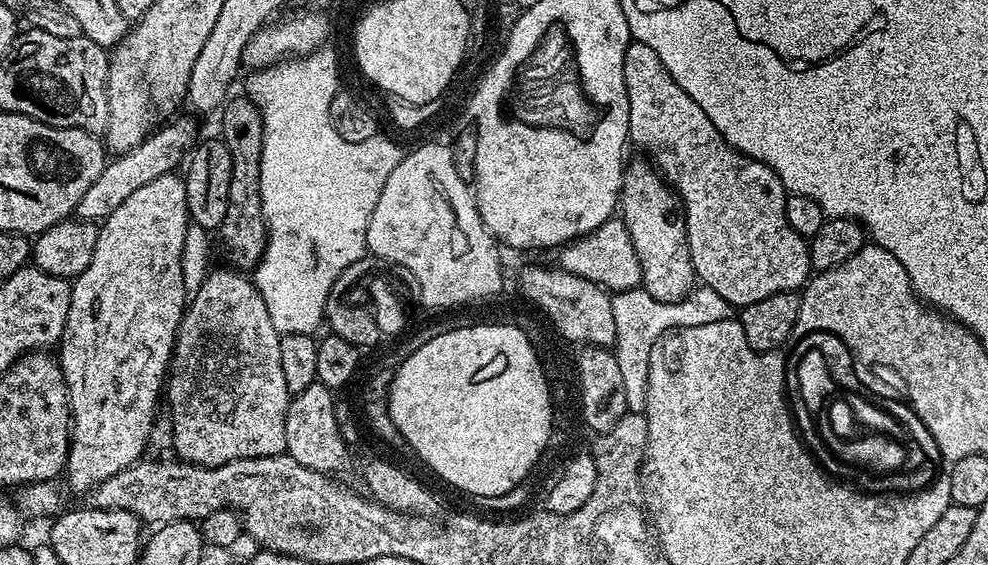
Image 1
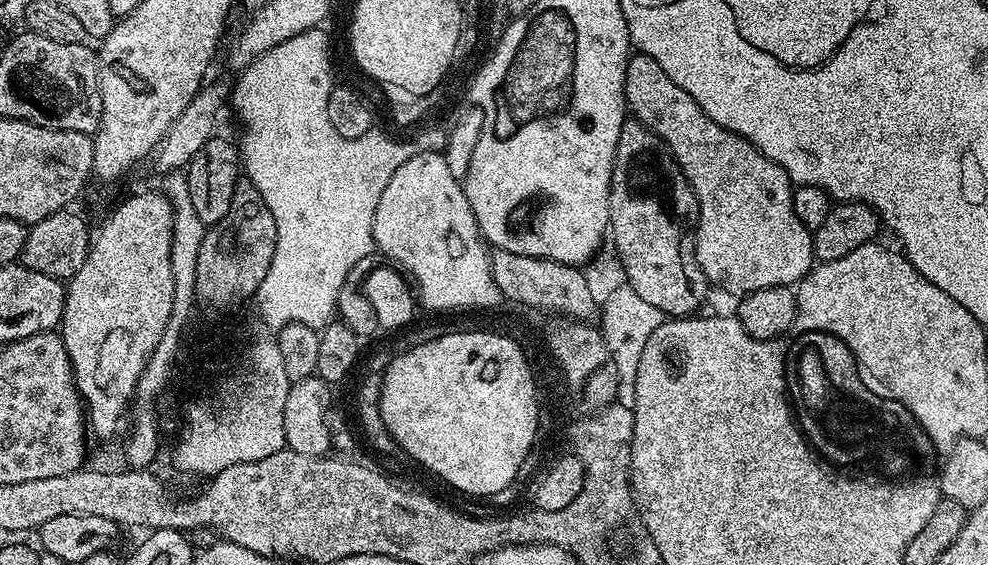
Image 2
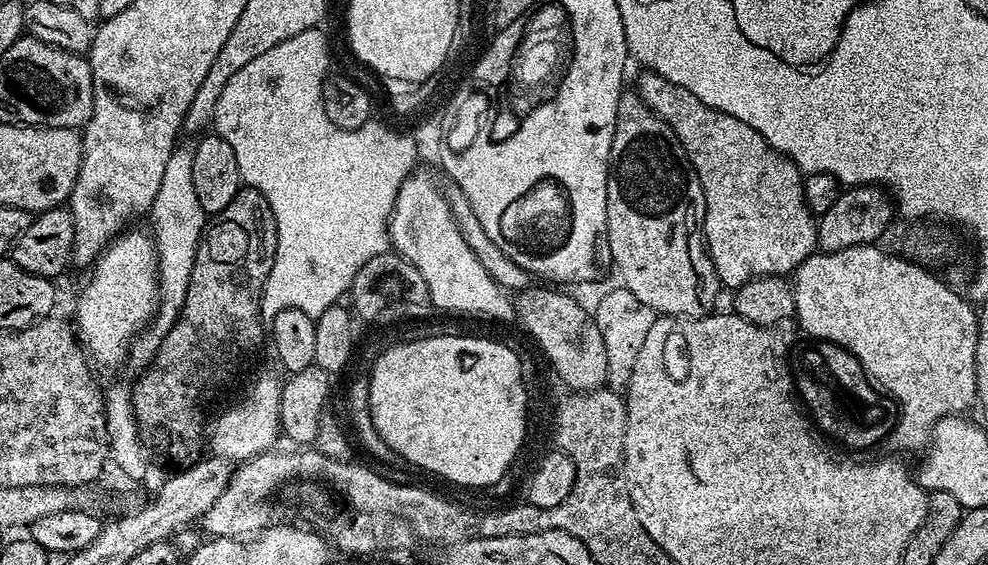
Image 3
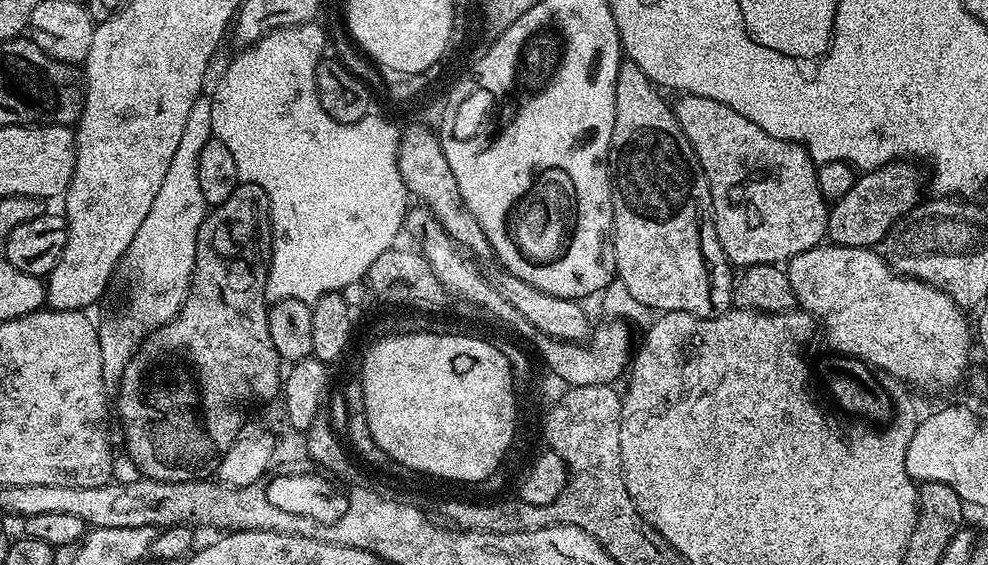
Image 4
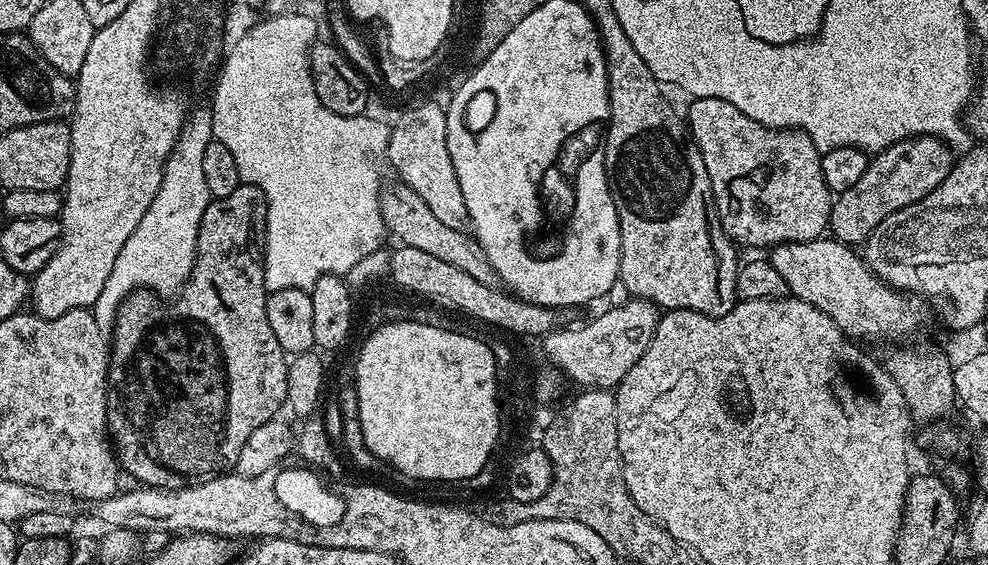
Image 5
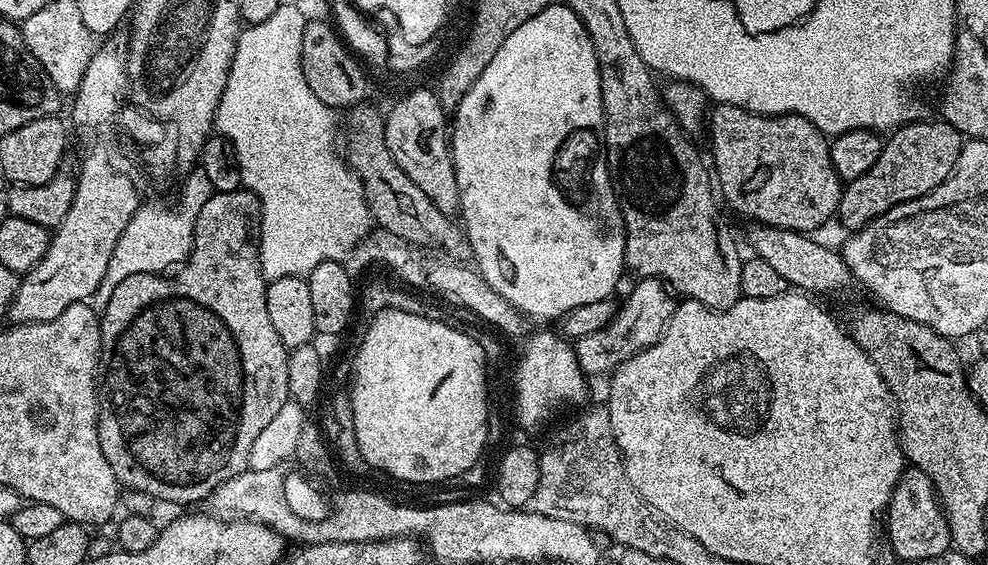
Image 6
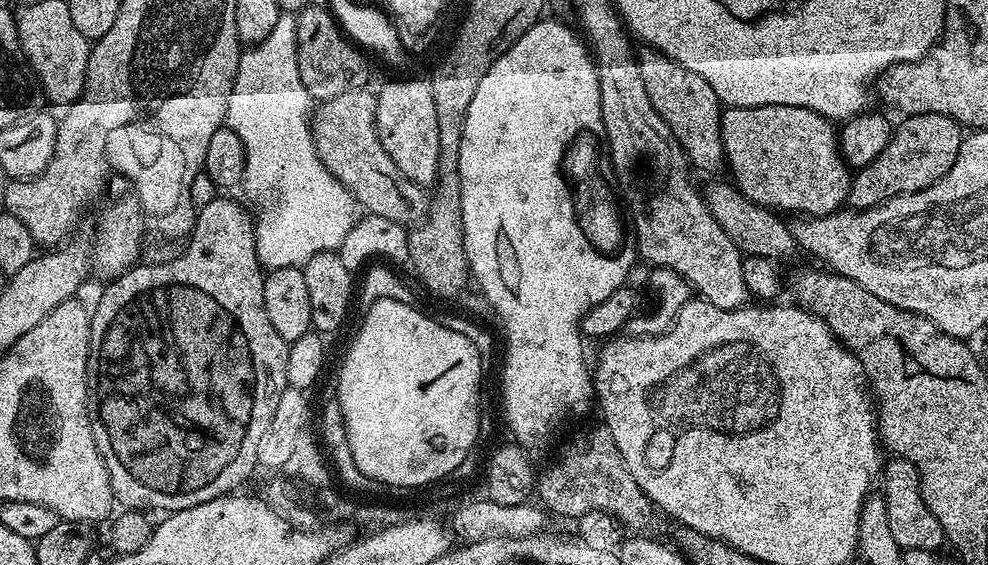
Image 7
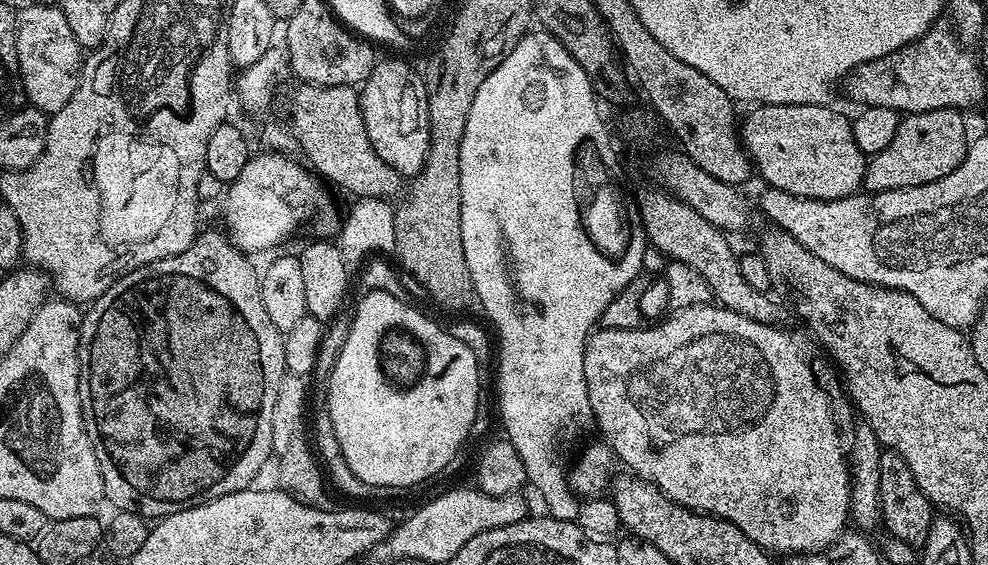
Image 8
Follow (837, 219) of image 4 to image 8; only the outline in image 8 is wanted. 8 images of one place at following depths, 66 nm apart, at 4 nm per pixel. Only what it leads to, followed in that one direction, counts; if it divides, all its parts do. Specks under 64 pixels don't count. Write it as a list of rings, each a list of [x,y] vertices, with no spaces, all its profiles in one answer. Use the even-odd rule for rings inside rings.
[[[955,108],[910,112],[901,119],[898,134],[890,141],[890,146],[867,161],[864,169],[865,193],[885,192],[899,188],[913,188],[946,178],[962,162],[968,152],[970,135],[964,125],[963,111]]]

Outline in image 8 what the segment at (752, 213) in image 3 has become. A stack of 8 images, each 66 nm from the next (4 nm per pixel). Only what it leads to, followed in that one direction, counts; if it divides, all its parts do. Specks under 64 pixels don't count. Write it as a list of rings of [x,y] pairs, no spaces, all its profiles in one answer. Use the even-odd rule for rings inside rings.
[[[827,103],[762,104],[753,107],[753,112],[745,120],[743,117],[738,128],[740,143],[744,145],[744,151],[767,187],[815,200],[837,200],[857,195],[861,191],[866,157],[862,150],[858,150],[858,142],[854,142],[852,121],[847,115],[844,117],[842,113],[828,107]]]

